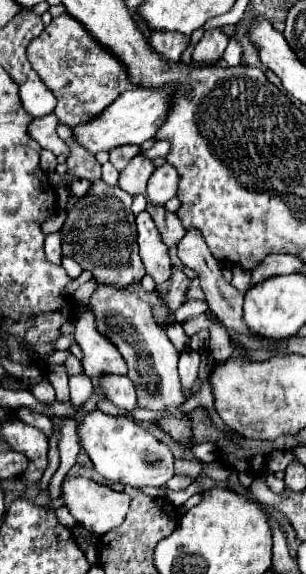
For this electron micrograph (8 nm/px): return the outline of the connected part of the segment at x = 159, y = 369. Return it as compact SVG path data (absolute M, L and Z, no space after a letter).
M99 284L97 290L91 294L89 302L77 302L79 314L87 308L95 314L95 326L97 330L107 336L119 354L125 358L129 366L129 378L135 384L137 390L137 402L139 408L149 408L149 410L167 410L179 408L185 398L177 374L177 360L179 360L179 350L171 344L167 338L167 332L163 326L159 326L151 314L151 306L139 300L139 296L127 288L117 288L111 284Z

